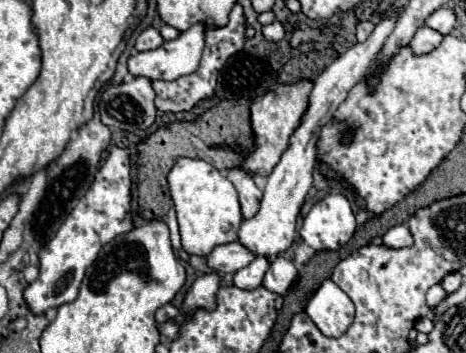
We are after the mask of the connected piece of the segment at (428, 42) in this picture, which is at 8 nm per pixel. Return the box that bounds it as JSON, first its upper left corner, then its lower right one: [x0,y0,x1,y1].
[409,26,445,54]

